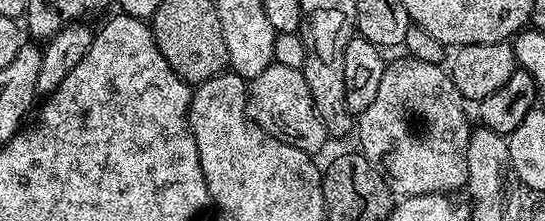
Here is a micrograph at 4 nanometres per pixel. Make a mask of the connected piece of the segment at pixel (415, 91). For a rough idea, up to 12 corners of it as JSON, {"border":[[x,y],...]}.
{"border":[[385,67],[359,151],[397,197],[468,183],[447,67]]}

